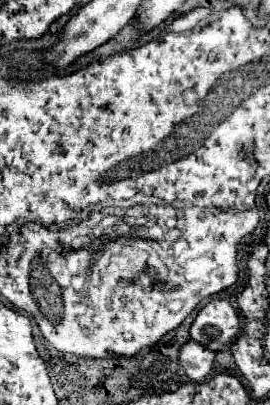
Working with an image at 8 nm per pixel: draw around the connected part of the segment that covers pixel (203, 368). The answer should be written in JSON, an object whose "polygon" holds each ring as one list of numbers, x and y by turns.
{"polygon":[[194,341,184,343,180,347,178,357,185,374,198,383,206,379,206,375,212,371,212,365,214,365,214,353,210,353,206,347]]}

